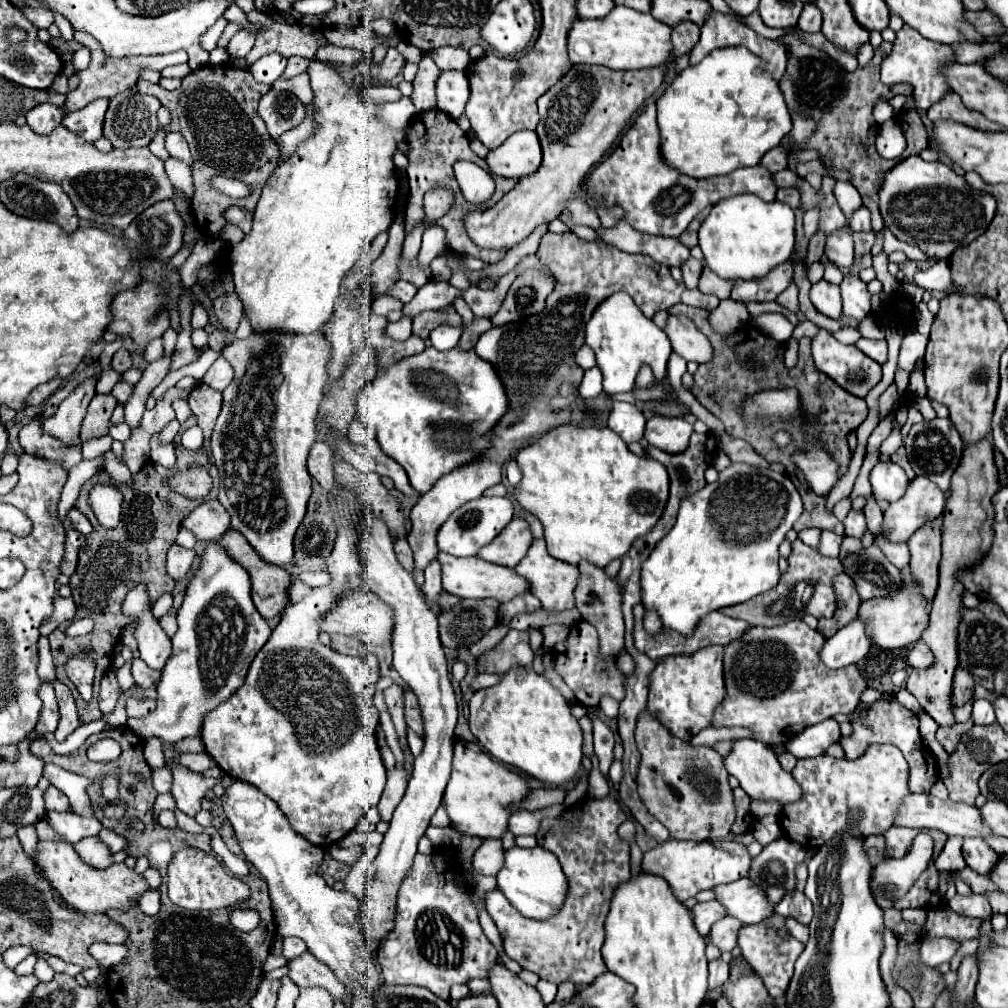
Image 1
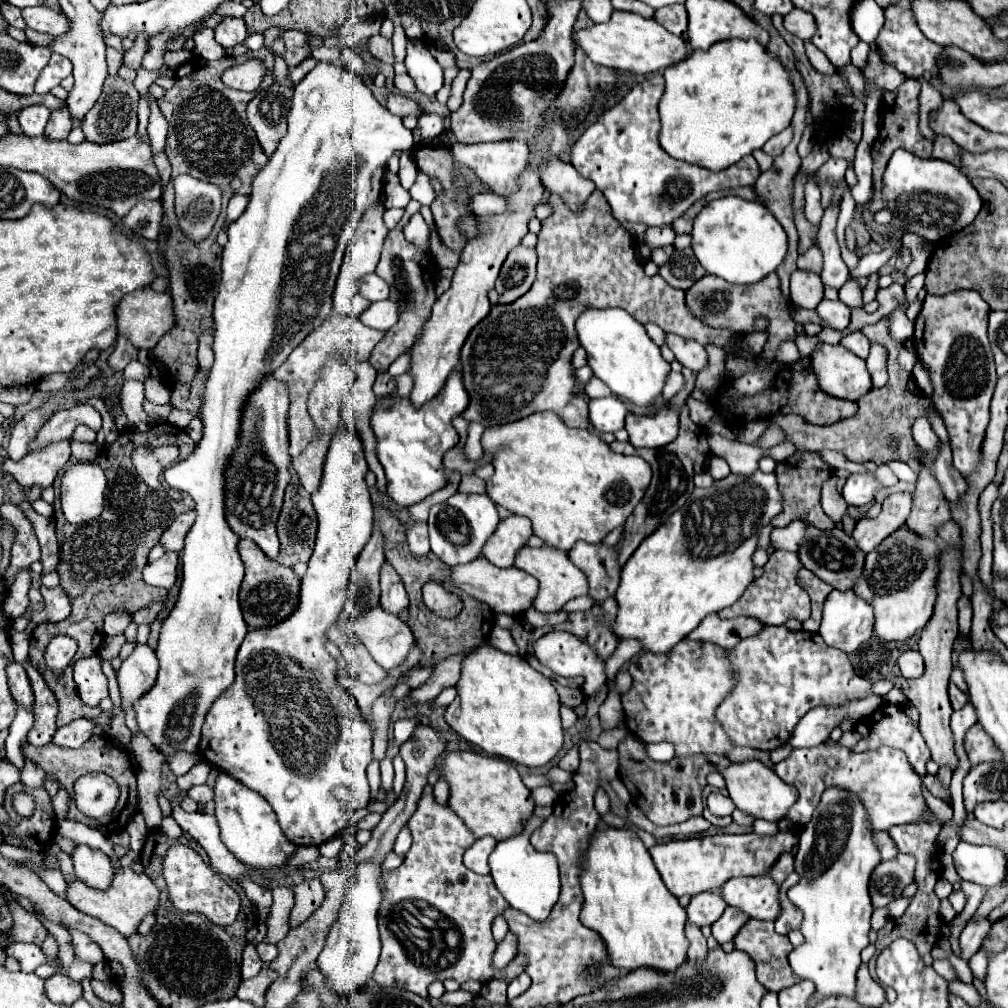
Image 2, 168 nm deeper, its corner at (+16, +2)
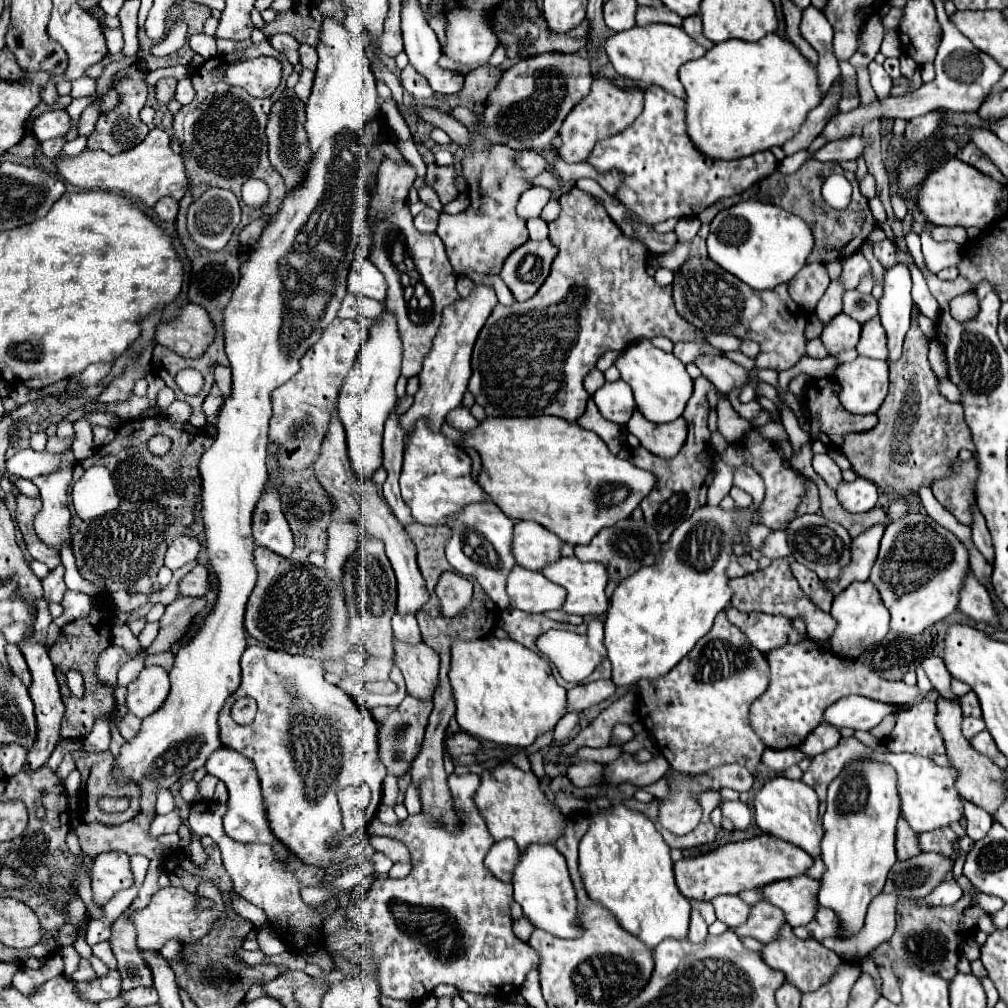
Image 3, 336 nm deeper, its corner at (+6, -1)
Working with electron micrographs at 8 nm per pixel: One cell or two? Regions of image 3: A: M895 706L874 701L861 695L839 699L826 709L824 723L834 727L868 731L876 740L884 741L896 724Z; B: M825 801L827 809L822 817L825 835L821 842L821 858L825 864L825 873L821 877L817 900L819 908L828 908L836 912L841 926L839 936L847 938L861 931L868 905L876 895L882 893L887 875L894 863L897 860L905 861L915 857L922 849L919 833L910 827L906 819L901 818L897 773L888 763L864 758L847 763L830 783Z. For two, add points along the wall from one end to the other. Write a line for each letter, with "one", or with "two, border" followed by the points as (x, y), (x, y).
A: two, border (895, 709), (881, 720), (868, 731)
B: two, border (900, 817), (896, 822), (894, 839), (897, 859)

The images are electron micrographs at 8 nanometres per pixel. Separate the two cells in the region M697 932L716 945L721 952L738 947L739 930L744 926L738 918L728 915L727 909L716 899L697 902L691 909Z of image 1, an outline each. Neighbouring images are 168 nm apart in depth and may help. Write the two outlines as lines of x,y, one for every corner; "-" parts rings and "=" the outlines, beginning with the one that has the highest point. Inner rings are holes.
716,899
709,902
697,902
691,911
693,912
693,923
695,923
697,932
707,940
713,924
728,915
727,909
=
726,915
713,924
709,941
716,945
721,952
732,951
736,946
738,947
739,930
744,926
738,918

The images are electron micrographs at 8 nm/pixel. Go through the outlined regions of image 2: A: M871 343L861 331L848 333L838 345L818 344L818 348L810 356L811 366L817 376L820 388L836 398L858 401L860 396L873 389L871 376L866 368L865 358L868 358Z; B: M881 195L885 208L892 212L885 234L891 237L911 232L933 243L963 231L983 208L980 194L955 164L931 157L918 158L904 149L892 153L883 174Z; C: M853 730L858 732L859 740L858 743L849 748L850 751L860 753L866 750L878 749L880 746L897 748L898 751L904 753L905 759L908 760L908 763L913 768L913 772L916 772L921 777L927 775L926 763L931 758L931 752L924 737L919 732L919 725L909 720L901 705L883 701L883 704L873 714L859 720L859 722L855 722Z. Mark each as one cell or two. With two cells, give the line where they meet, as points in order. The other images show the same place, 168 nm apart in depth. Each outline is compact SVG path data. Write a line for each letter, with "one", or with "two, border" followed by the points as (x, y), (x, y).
A: two, border (839, 344), (852, 352), (864, 359)
B: one
C: one

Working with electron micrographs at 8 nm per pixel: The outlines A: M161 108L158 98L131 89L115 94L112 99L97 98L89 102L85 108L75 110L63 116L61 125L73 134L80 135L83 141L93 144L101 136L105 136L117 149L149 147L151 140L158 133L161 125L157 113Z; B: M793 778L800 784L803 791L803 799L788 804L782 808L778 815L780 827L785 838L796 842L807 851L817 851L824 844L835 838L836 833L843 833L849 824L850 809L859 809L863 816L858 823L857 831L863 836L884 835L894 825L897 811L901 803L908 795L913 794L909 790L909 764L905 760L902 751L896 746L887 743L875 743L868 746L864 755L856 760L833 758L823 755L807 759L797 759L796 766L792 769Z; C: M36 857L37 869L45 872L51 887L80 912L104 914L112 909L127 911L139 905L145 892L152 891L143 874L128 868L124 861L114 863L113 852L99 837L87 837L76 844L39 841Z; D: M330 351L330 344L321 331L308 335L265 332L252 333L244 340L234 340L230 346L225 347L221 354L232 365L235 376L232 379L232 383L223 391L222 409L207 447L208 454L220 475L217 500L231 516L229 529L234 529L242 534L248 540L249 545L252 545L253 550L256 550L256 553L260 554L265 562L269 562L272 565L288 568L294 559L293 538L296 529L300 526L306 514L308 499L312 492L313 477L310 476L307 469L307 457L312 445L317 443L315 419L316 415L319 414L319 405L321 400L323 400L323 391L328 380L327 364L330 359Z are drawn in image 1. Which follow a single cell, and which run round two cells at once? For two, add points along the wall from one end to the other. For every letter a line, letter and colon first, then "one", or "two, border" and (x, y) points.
A: two, border (110, 99), (104, 114), (103, 134)
B: one
C: two, border (73, 844), (76, 853), (93, 867), (103, 869), (113, 863)
D: one

